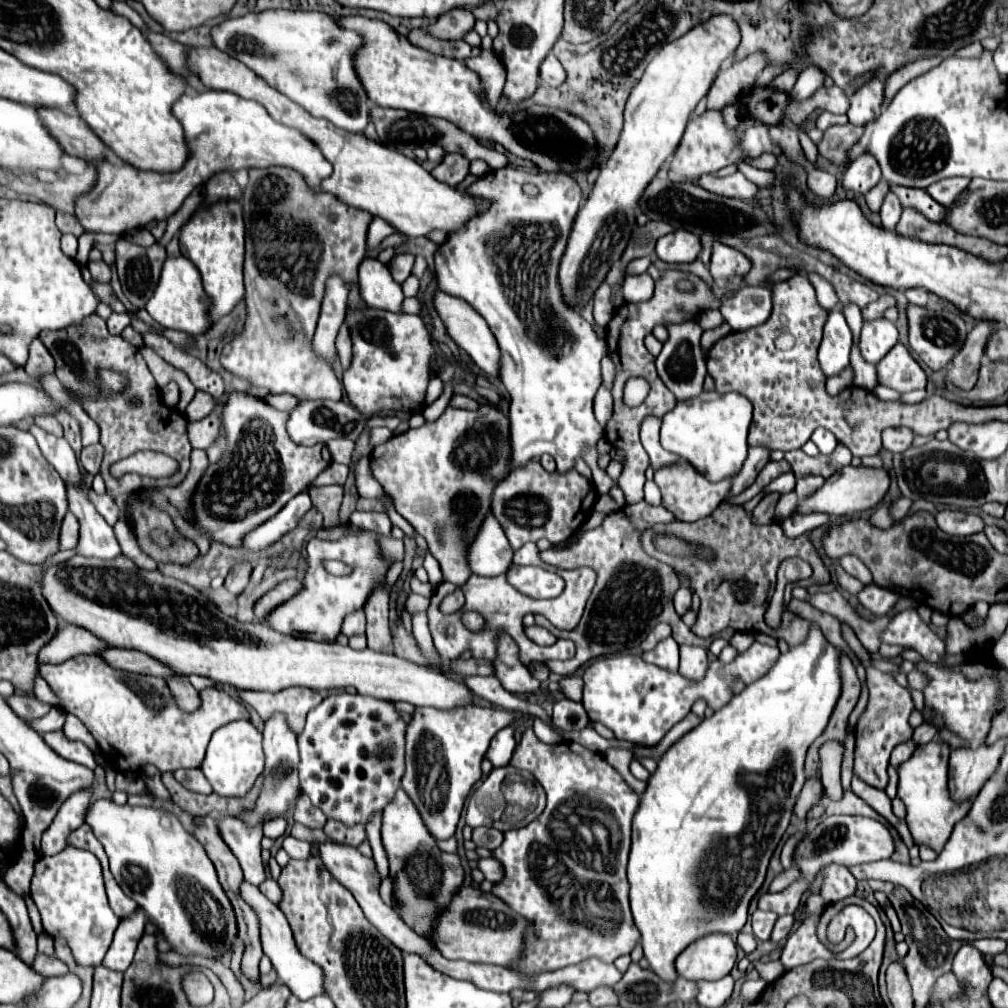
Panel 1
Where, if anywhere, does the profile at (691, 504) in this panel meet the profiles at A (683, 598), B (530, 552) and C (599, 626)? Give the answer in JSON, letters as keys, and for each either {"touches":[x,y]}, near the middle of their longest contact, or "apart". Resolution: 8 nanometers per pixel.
{"A":"apart","B":"apart","C":{"touches":[668,510]}}

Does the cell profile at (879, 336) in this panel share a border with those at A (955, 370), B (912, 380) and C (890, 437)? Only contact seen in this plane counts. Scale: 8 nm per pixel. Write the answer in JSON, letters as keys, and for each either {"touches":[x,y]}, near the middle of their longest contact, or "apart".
{"A":"apart","B":{"touches":[887,351]},"C":"apart"}

